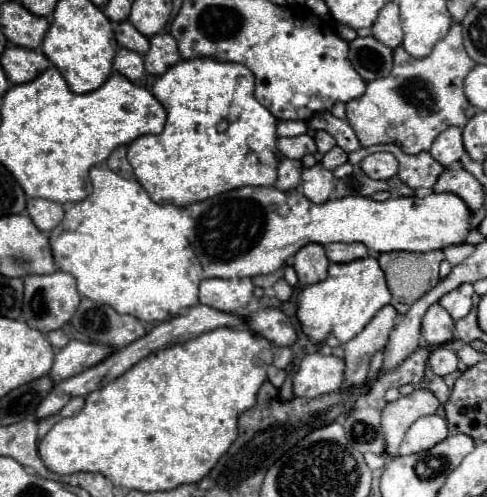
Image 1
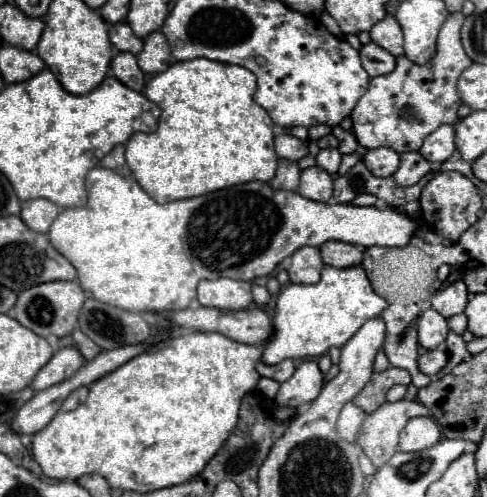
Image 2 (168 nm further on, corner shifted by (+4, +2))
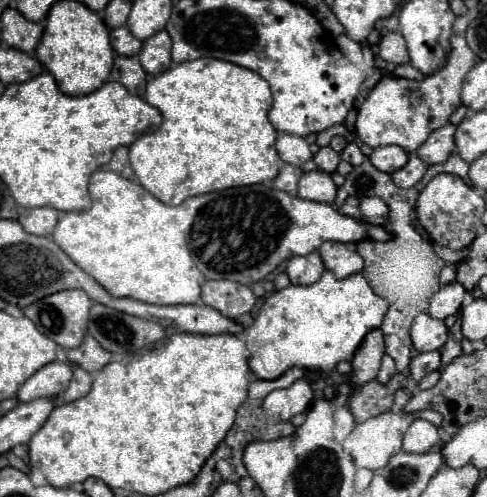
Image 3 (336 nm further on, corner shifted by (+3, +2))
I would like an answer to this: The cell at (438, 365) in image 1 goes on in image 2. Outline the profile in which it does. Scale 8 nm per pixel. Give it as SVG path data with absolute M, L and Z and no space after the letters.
M435 349L435 351L425 351L419 357L419 371L425 375L437 375L447 363L447 353L445 349Z

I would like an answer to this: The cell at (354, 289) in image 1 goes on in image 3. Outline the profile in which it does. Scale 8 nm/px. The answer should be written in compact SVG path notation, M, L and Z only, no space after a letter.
M324 271L318 283L314 285L290 285L286 289L274 291L262 305L252 327L246 329L246 345L250 349L250 369L258 379L276 379L290 367L302 369L320 369L330 371L338 361L350 361L356 347L362 343L364 335L370 329L382 325L382 319L388 311L388 301L378 297L366 279L360 273L354 273L344 279L336 279L332 271Z

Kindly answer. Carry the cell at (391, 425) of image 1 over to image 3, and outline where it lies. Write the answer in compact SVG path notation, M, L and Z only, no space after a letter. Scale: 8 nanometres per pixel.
M390 409L390 411L380 413L378 417L372 417L372 419L368 419L368 421L364 421L364 423L356 425L354 431L344 439L342 447L352 455L354 463L356 463L358 467L380 469L380 467L384 467L384 465L390 461L392 455L396 455L396 453L402 449L402 437L404 437L408 425L410 425L414 419L428 419L428 421L434 423L434 425L440 425L440 423L442 423L442 415L436 413L436 411L430 411L430 409L426 409L426 411L416 411L416 413L404 413L404 411L400 411L400 409Z

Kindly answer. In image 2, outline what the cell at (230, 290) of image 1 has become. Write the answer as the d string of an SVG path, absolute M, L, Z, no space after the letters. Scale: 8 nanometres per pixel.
M219 277L215 281L201 281L197 287L197 297L203 307L217 307L217 309L247 309L251 299L249 293L251 285L247 281L235 281L229 277Z

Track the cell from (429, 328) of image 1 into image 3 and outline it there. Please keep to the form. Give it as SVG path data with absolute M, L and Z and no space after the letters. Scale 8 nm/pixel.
M420 313L412 323L412 345L418 351L436 351L448 339L448 329L444 321L430 317L428 313Z

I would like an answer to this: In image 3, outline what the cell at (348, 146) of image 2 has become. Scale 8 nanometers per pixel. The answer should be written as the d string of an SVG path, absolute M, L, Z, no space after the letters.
M348 143L340 155L342 155L342 159L348 161L350 165L360 165L362 159L364 159L364 153L360 151L360 147L358 147L356 143Z

